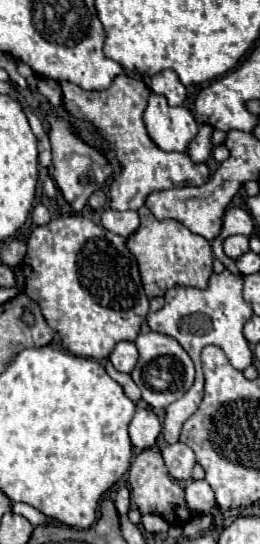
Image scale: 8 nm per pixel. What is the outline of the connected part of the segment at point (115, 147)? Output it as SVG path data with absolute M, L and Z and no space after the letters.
M123 73L123 75L115 77L111 87L105 91L85 91L69 81L61 83L61 91L63 91L65 109L71 115L89 121L95 127L95 131L101 135L101 139L105 143L109 143L115 159L121 165L121 171L115 175L115 179L109 185L108 196L111 209L137 211L145 203L145 197L151 191L207 183L209 169L205 163L193 163L187 153L161 151L149 139L141 115L147 107L147 99L149 99L151 91L143 81Z

